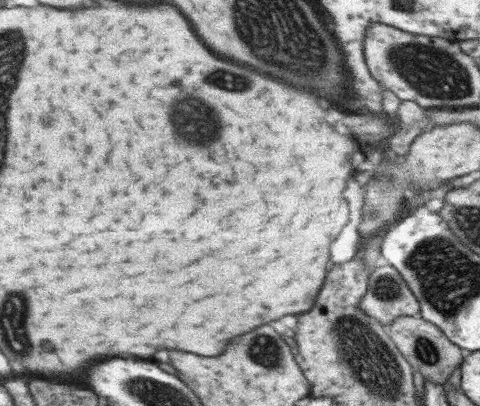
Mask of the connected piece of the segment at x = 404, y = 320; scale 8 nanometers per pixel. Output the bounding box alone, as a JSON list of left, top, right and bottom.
[385,316,463,384]

